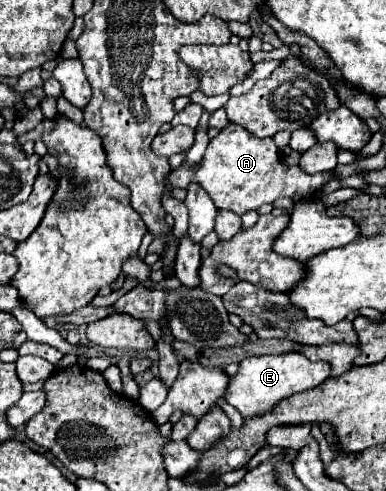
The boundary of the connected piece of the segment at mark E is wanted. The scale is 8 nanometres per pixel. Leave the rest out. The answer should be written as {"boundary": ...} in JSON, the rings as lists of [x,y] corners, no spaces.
{"boundary":[[[283,353],[283,355],[261,355],[261,357],[247,357],[239,373],[231,377],[231,383],[225,393],[225,401],[231,403],[245,419],[255,415],[271,413],[277,401],[283,401],[295,393],[313,389],[327,381],[331,375],[329,365],[325,361],[309,361],[303,353]]]}

